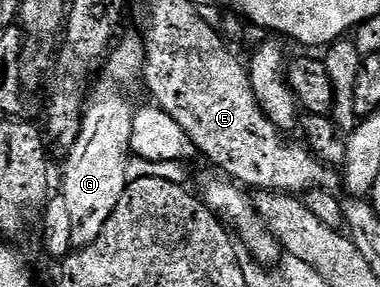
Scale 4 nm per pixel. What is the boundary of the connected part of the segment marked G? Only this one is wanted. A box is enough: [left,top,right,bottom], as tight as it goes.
[60,32,145,249]

